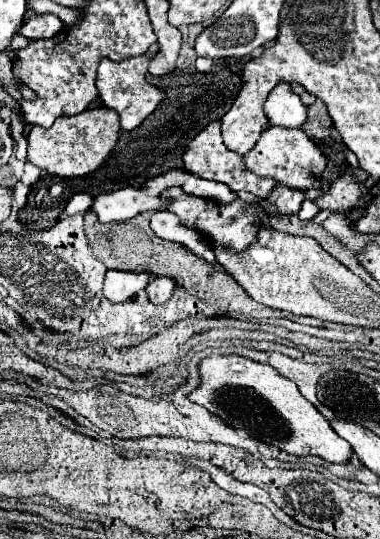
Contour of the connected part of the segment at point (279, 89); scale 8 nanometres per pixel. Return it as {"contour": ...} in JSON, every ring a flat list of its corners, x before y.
{"contour":[[287,83,277,85,269,93,269,99,265,101,265,113,269,117,269,123,279,127,301,127,307,119,307,107]]}

